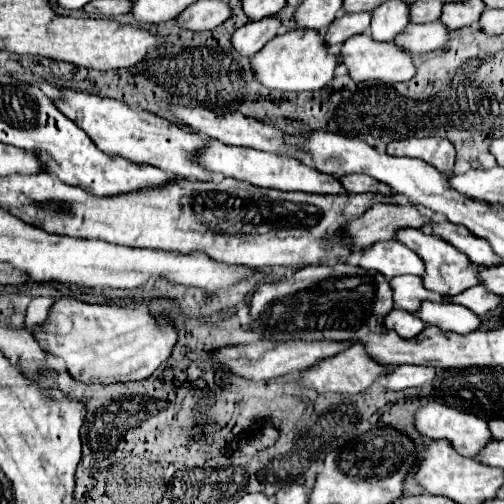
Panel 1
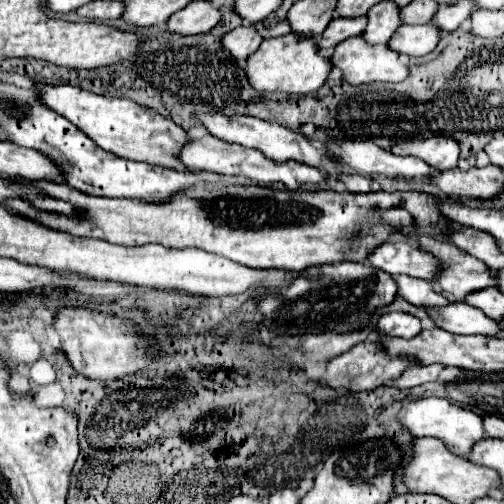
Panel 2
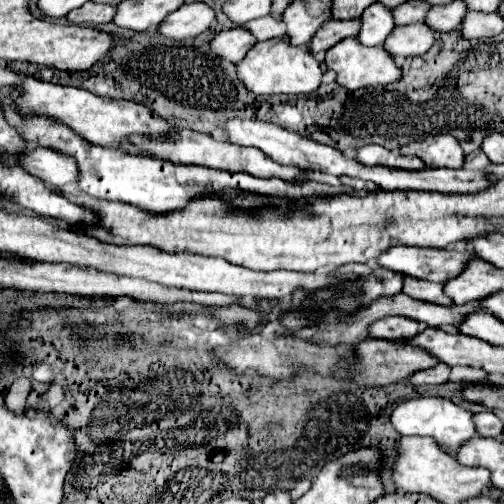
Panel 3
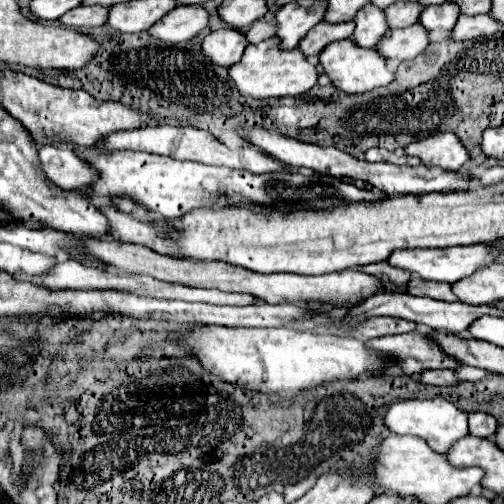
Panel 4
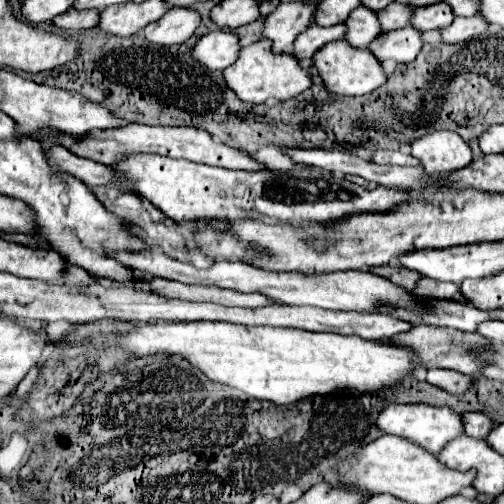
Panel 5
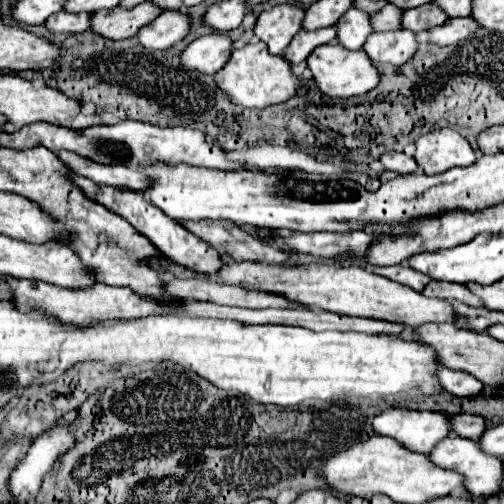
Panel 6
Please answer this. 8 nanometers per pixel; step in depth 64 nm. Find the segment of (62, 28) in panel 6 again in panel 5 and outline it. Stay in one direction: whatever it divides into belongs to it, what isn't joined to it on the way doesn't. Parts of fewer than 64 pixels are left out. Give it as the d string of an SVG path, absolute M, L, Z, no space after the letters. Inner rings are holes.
M70 8L68 12L56 16L56 20L52 20L58 28L62 30L82 30L82 28L96 28L100 22L100 12L98 10L76 10Z

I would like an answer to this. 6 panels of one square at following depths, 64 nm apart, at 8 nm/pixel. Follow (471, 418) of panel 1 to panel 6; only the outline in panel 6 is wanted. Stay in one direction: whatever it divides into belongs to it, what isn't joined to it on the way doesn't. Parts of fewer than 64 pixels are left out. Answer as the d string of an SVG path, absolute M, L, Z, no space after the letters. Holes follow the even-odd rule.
M388 408L372 422L374 432L380 436L392 436L406 448L430 454L432 448L454 434L450 416L430 410Z

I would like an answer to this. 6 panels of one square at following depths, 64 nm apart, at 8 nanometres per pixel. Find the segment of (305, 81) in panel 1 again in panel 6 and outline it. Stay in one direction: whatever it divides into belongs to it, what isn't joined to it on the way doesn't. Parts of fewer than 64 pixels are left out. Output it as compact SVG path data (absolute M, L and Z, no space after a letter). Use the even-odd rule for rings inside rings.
M252 40L244 48L234 50L228 64L220 72L216 72L214 78L218 88L232 96L232 102L244 108L266 108L286 102L288 98L296 96L296 92L304 86L304 80L294 76L290 62L284 56L272 56L262 40Z

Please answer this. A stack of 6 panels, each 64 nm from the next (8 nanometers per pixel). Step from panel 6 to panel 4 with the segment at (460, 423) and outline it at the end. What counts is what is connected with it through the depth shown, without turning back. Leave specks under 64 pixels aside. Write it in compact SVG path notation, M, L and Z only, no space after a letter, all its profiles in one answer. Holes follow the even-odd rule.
M484 412L468 414L468 424L470 424L470 434L478 438L494 438L498 430L498 420Z

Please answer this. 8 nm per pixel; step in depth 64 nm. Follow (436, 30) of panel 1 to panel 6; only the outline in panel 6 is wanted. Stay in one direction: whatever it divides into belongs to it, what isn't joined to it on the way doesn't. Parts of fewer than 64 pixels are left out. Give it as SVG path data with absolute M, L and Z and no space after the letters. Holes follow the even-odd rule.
M404 28L392 32L374 32L364 44L364 52L374 62L390 62L394 66L406 64L416 54L416 50L416 34Z

